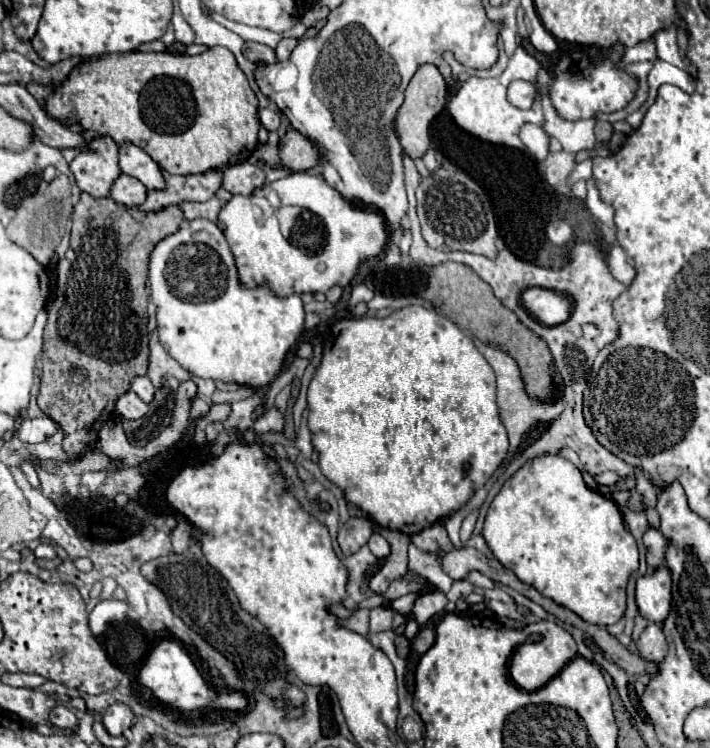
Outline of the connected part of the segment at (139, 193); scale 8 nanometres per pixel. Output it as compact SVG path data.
M121 174L111 186L111 198L125 206L139 206L145 202L145 196L147 188L137 178L131 178L127 174Z

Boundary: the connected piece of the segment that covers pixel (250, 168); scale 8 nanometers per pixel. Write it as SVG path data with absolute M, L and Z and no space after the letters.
M241 162L235 166L227 166L225 174L223 174L223 188L229 190L231 194L251 194L255 188L263 186L265 182L265 174L259 166L249 164L249 162Z

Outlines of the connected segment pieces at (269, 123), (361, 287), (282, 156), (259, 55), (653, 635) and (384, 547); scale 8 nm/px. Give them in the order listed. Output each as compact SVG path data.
M263 108L261 112L259 112L259 120L261 120L261 124L267 128L267 130L277 130L279 128L279 114L273 110L273 108Z
M357 284L357 286L353 286L353 290L351 290L349 306L355 306L357 302L369 302L371 298L373 298L373 292L371 292L365 284Z
M289 130L279 142L279 160L283 168L303 172L317 164L319 154L305 136L301 136L295 130Z
M245 42L243 46L243 54L251 60L251 62L275 62L275 50L265 46L265 44L259 44L259 42Z
M649 624L643 630L643 634L637 642L637 648L639 648L639 654L651 662L663 662L667 656L667 650L669 650L665 634L661 632L661 628L657 624Z
M373 534L367 546L369 546L369 550L371 550L377 558L385 558L385 556L389 554L389 544L387 544L385 538L379 536L379 534Z

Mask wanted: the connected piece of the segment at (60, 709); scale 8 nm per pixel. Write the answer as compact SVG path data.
M55 706L55 708L51 710L49 720L51 720L53 726L57 726L57 728L71 728L71 730L77 728L77 724L79 724L77 716L75 716L69 708L65 708L65 706Z

